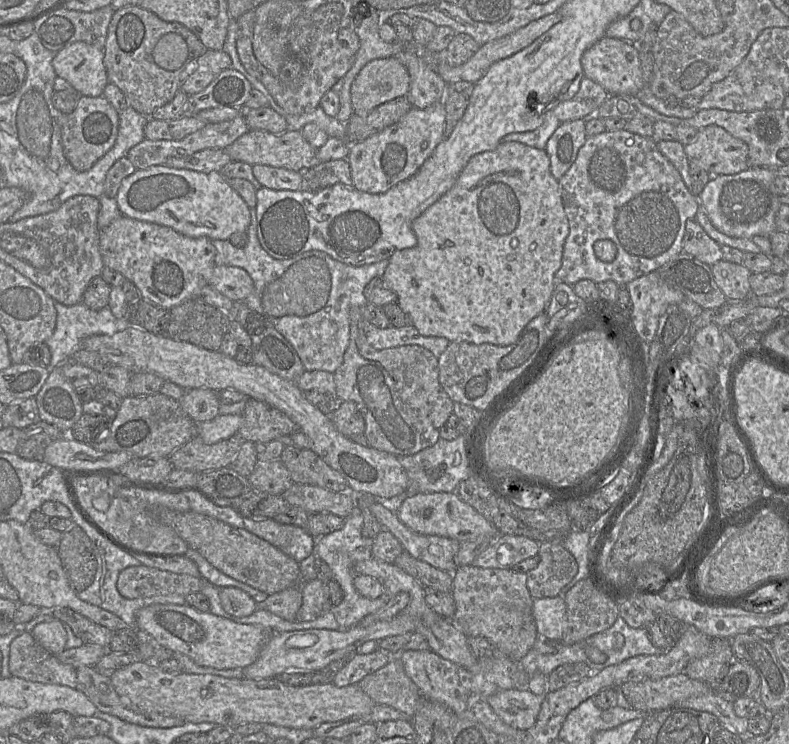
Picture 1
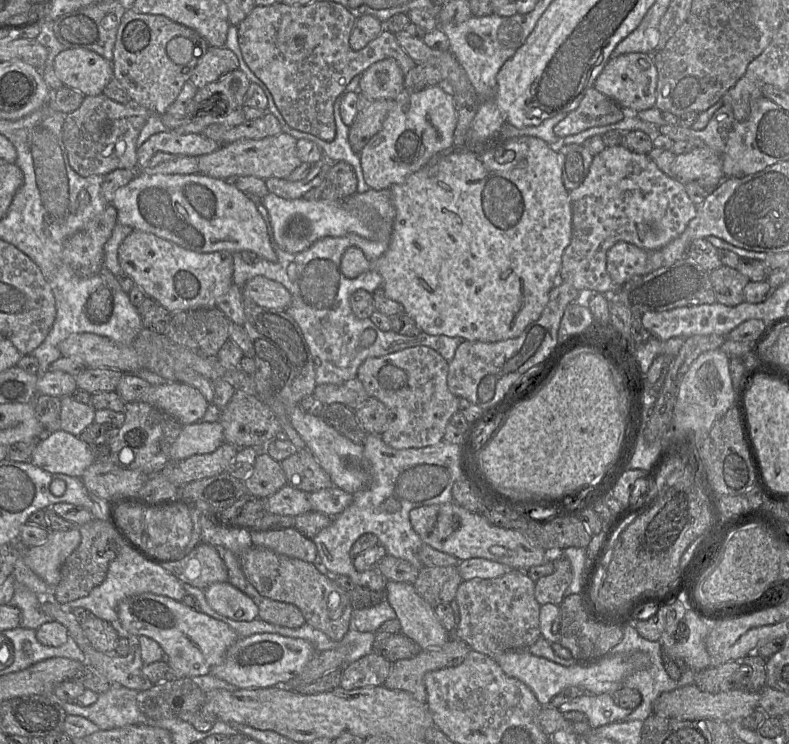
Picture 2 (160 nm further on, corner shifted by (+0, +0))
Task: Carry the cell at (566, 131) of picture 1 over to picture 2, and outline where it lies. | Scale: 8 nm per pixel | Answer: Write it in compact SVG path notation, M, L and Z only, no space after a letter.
M581 144L559 145L557 148L563 184L570 192L587 177L593 155Z

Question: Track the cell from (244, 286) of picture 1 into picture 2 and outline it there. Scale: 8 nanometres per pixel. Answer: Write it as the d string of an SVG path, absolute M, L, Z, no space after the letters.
M255 276L249 279L241 288L244 298L250 298L257 305L286 311L291 302L289 291L279 282L263 276Z

